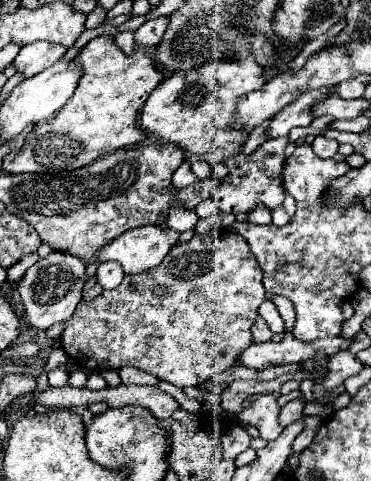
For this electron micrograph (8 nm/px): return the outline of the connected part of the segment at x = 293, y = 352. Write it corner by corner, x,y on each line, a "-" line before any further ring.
286,332
282,342
264,342
264,344
252,344
242,354
240,360
244,366
254,370
264,370
266,366
282,366
282,364
298,364
304,360
310,360
318,354
334,356
342,350
348,350
354,338
322,338
312,342
300,342
290,332

